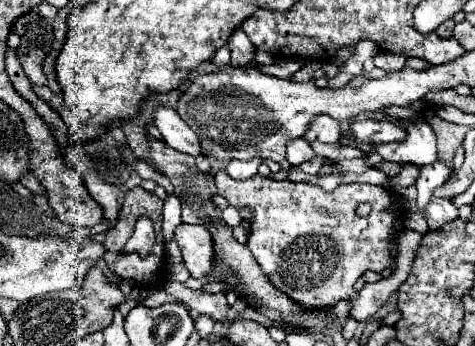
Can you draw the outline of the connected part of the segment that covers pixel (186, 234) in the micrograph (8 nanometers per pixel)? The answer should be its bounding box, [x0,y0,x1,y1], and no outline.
[175,224,213,278]

